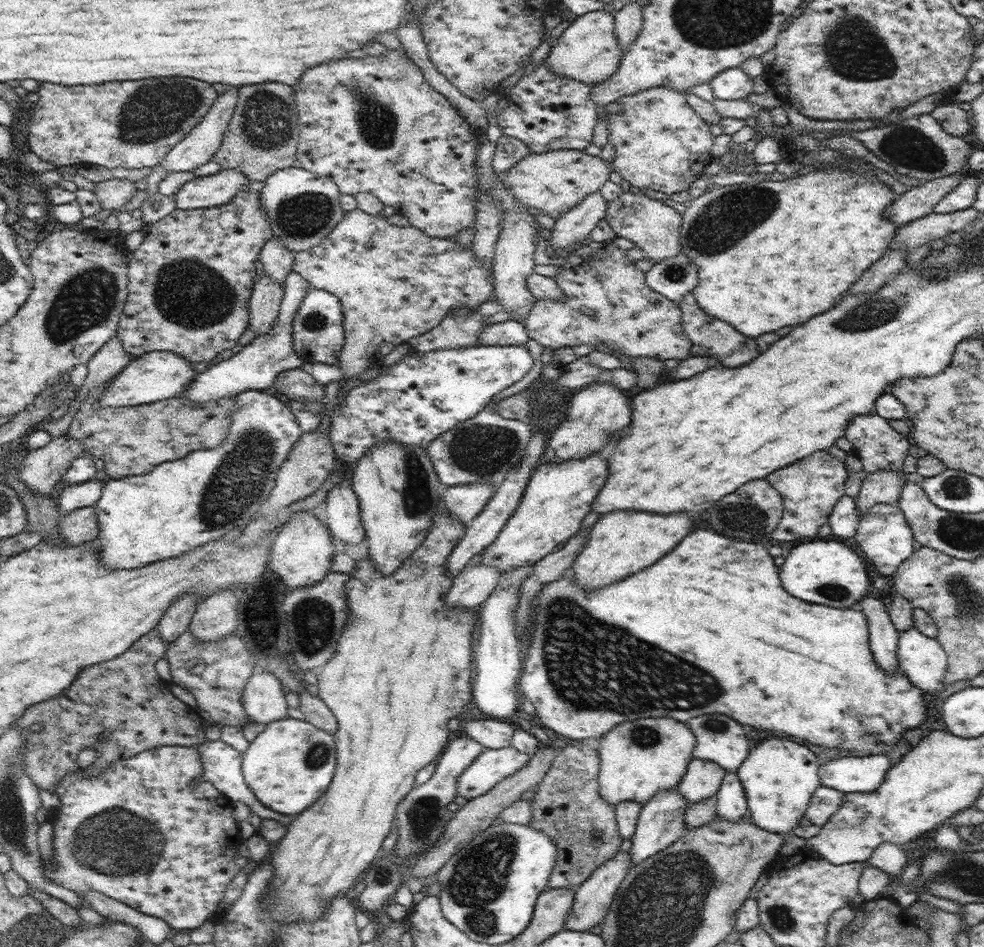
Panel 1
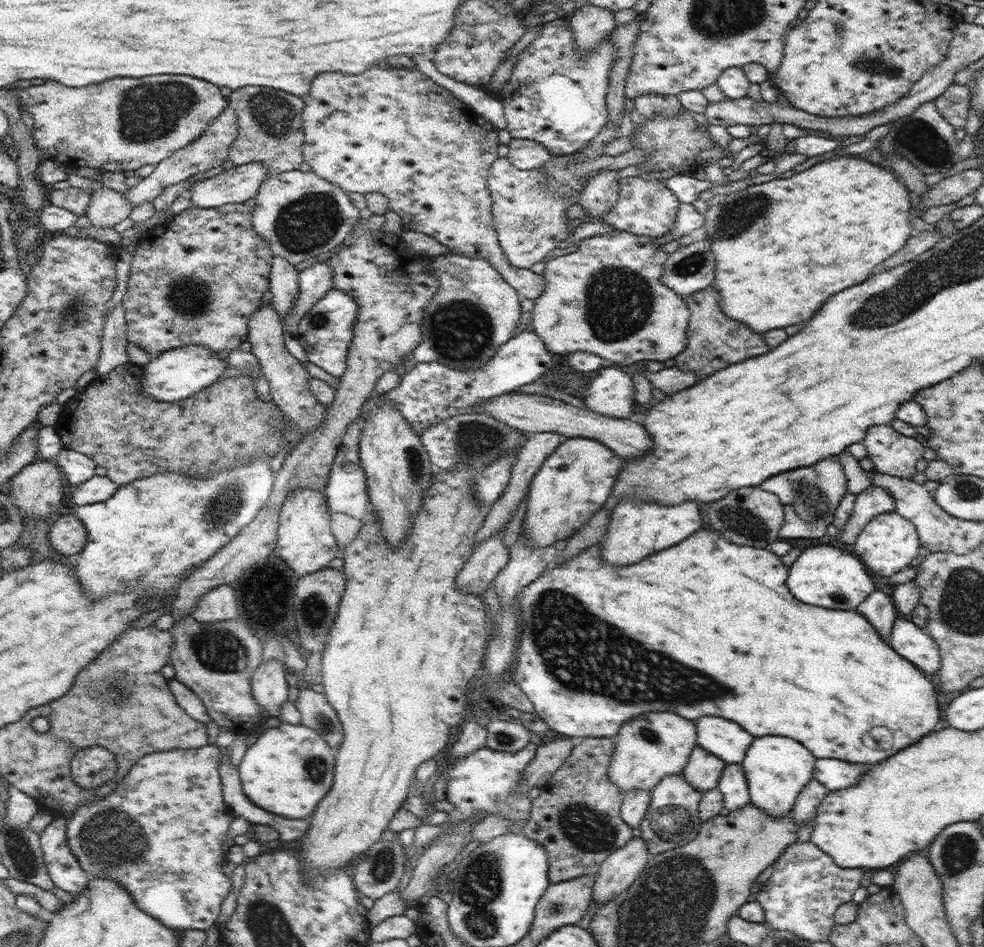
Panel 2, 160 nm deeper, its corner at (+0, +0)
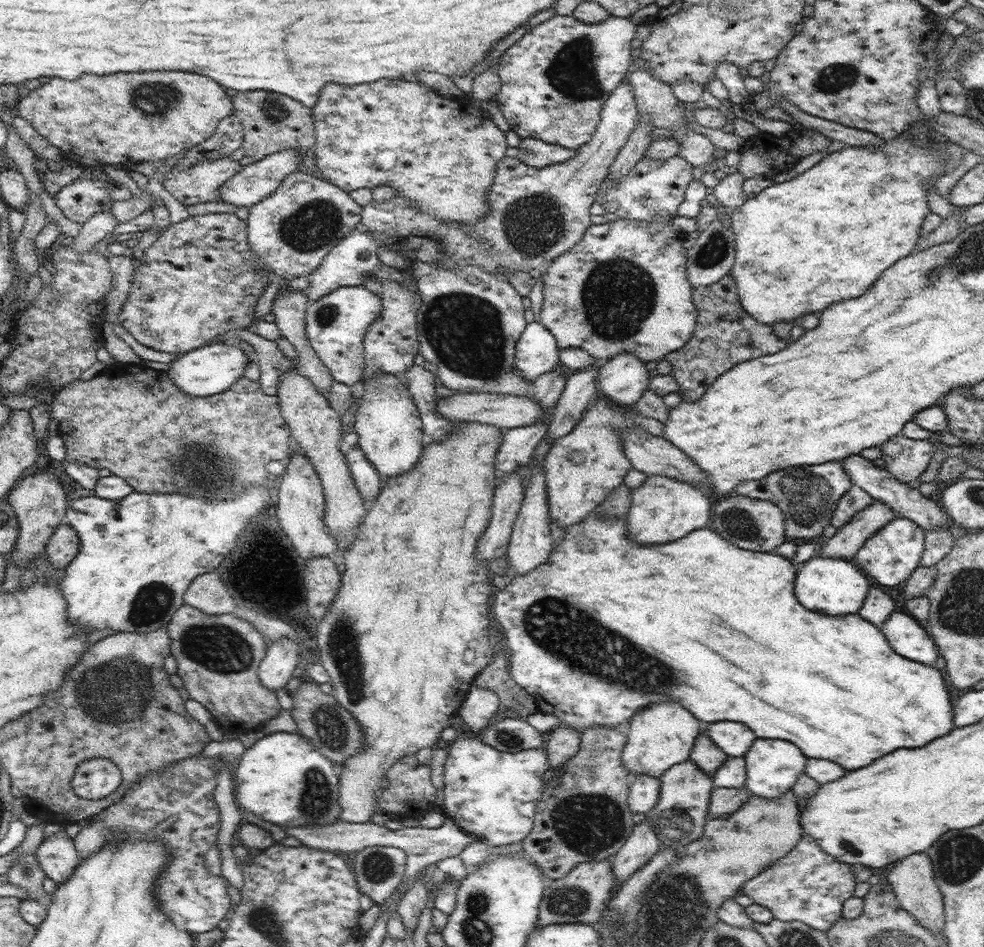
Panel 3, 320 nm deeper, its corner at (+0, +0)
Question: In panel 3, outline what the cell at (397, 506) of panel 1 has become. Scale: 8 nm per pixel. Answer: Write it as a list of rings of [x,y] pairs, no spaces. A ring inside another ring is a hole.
[[[375,374],[365,382],[362,391],[352,430],[358,435],[362,452],[380,473],[384,484],[385,479],[398,477],[416,466],[425,447],[423,424],[402,376]]]

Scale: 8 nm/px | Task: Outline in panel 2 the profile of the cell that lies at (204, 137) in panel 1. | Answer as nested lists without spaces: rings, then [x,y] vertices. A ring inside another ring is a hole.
[[[228,105],[221,114],[214,120],[214,123],[206,129],[206,133],[196,139],[192,144],[177,150],[172,156],[165,158],[156,165],[155,170],[143,178],[136,186],[129,188],[125,193],[130,207],[140,207],[141,204],[153,202],[161,196],[170,186],[189,180],[196,173],[206,172],[210,169],[220,169],[227,156],[234,140],[238,135],[238,120],[234,109]]]

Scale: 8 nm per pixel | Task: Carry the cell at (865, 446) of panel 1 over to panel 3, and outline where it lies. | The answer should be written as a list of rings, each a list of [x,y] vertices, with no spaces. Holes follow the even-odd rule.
[[[901,433],[883,442],[880,448],[888,472],[900,482],[909,484],[926,471],[936,446],[927,440],[916,440]]]

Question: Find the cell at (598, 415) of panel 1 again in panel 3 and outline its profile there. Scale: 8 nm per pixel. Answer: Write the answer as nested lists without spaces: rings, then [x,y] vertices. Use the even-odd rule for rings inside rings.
[[[618,353],[602,362],[597,381],[600,394],[622,406],[635,402],[649,389],[653,372],[635,354]]]

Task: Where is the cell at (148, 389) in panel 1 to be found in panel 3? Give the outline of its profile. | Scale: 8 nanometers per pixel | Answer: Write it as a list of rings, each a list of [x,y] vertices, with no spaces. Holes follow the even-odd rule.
[[[238,343],[206,344],[180,355],[171,362],[172,366],[166,372],[182,392],[203,397],[228,390],[243,376],[249,362],[250,357],[242,351],[242,348],[238,348]]]

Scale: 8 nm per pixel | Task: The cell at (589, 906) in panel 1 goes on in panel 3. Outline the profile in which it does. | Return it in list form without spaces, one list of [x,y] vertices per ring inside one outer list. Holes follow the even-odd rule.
[[[646,819],[635,825],[622,848],[612,856],[612,870],[617,882],[622,884],[629,879],[652,855],[660,852],[661,845],[661,839]]]

